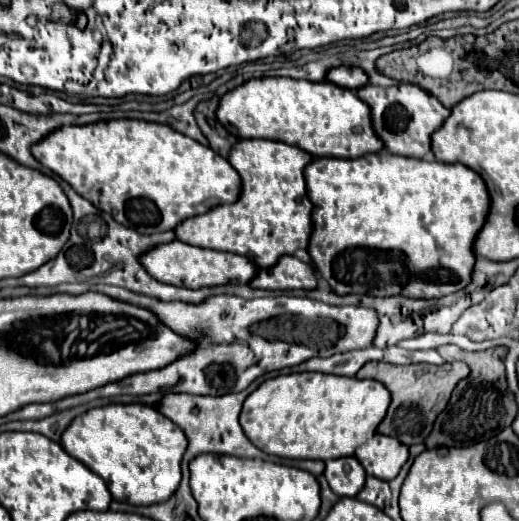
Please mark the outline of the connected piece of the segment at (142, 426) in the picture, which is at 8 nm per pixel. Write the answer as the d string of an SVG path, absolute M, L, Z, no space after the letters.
M111 403L105 407L95 407L79 417L63 431L61 447L75 459L83 461L91 471L95 471L109 487L113 499L125 501L131 505L151 505L167 501L175 487L179 487L181 479L181 457L187 449L187 437L183 435L181 427L175 425L171 419L161 415L155 407L143 403Z

